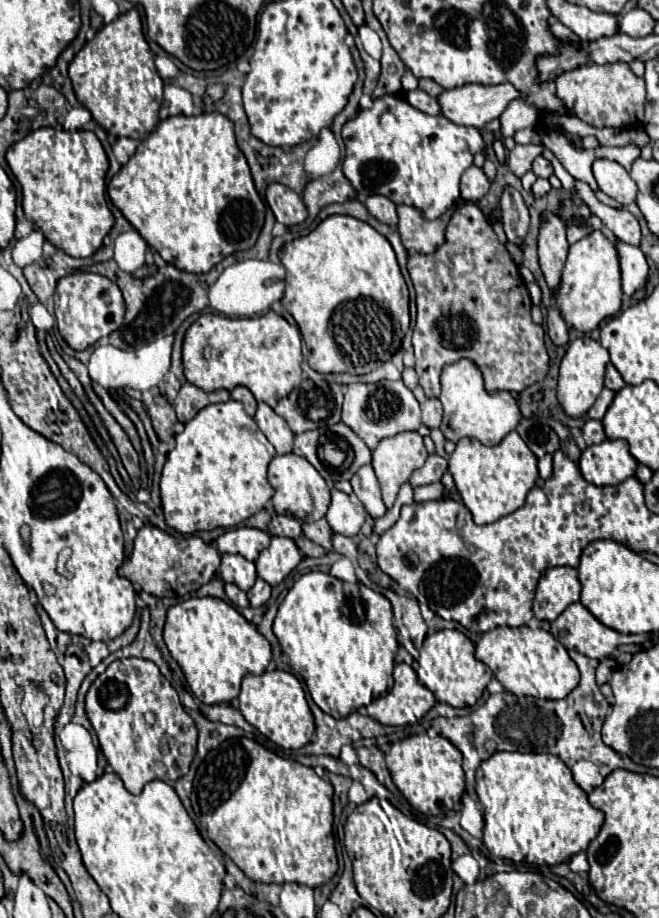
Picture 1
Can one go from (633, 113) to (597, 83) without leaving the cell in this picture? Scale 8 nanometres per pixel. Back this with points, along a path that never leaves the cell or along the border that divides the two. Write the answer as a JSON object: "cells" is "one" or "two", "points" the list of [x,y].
{"cells":"one","points":[[616,97]]}

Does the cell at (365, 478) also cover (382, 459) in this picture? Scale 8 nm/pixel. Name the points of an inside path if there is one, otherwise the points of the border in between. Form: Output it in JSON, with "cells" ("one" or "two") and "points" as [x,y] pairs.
{"cells":"two","points":[[370,464],[373,467],[373,470],[375,471],[375,476],[377,477],[385,506],[387,506],[388,509]]}

